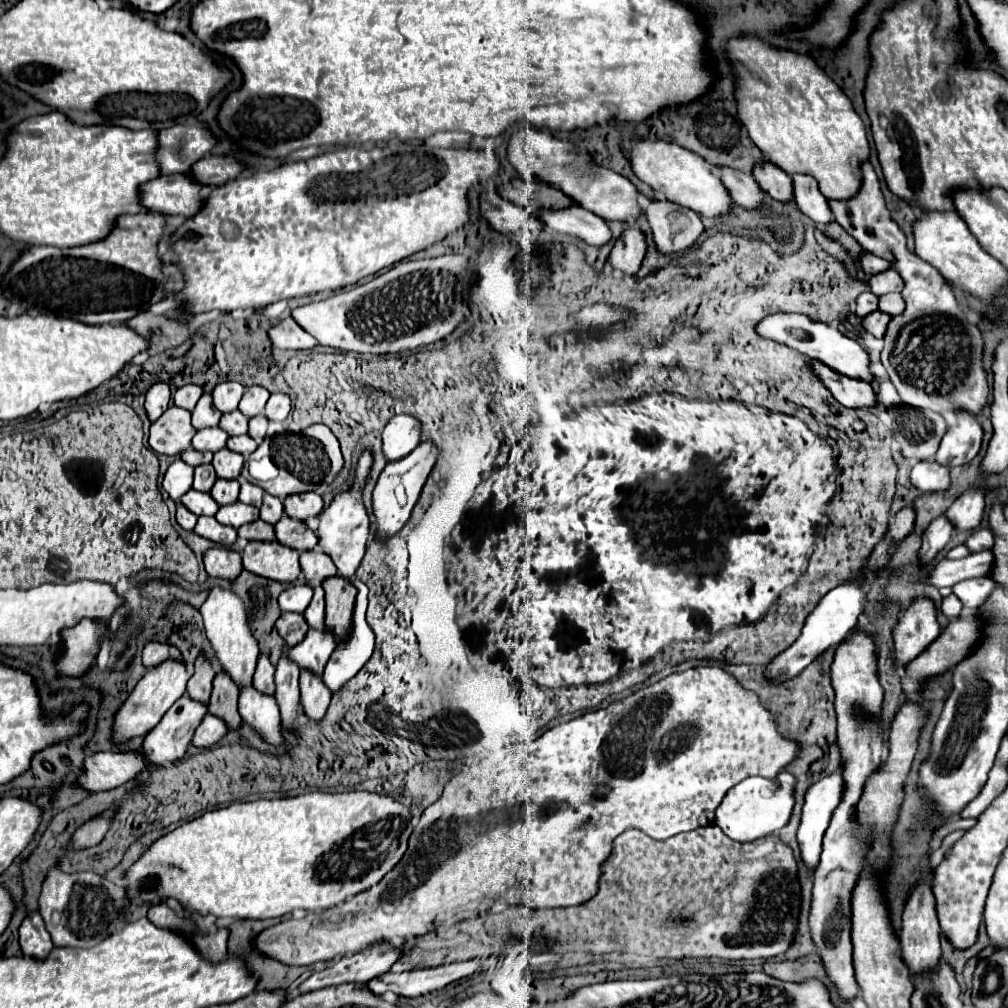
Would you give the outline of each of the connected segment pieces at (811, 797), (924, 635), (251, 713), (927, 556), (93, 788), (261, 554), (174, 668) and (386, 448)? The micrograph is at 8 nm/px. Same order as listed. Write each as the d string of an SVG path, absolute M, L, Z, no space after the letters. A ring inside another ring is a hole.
M842 769L812 785L806 793L802 823L798 829L800 857L808 869L816 869L822 851L822 837L842 797Z
M926 597L916 599L906 611L902 611L902 615L892 631L896 665L908 665L938 635L940 635L940 627L936 621L934 603Z
M244 687L240 691L238 711L242 721L258 733L270 745L284 745L284 735L280 727L280 713L274 697L262 695L254 687Z
M940 515L938 519L934 519L934 523L930 523L930 527L922 537L922 549L918 553L920 561L932 563L938 551L950 541L952 531L954 531L954 525L950 523L950 519L946 519L946 515Z
M94 753L84 759L84 773L78 785L90 793L108 791L134 779L146 769L146 761L138 753Z
M250 541L242 551L242 561L246 571L280 583L292 583L300 575L298 553L278 541Z
M166 661L160 663L158 667L152 667L146 671L146 675L136 683L128 699L120 705L120 709L114 715L112 721L112 741L114 743L126 743L134 737L146 735L152 727L158 725L158 721L164 717L164 713L170 709L170 705L180 699L186 691L186 681L190 679L186 665L178 661Z
M396 415L382 431L382 451L388 463L398 461L418 447L420 435L416 419L410 415Z

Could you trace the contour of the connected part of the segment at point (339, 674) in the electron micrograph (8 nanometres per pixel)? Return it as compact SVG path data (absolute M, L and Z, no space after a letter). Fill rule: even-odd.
M356 577L350 581L358 589L356 607L352 613L352 631L344 639L346 643L340 643L334 649L326 669L322 673L322 681L326 683L326 687L332 693L338 693L340 687L344 687L366 665L366 661L370 659L370 655L374 651L374 631L366 623L368 587Z

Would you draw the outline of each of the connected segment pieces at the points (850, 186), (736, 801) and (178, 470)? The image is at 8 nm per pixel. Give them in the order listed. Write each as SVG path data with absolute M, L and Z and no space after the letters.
M734 37L726 45L726 53L732 55L732 71L736 75L736 103L742 125L750 131L756 147L766 159L784 169L788 175L808 173L816 177L818 187L826 199L850 199L862 185L860 163L868 159L870 147L862 119L856 115L852 101L842 89L808 57L788 49L776 49L760 39Z
M787 771L781 772L775 781L762 779L762 777L748 777L742 783L738 783L738 787L732 787L724 795L722 803L718 805L714 823L730 839L740 841L740 843L748 843L748 841L756 841L760 837L772 835L778 829L782 829L792 815L795 783L795 777Z
M176 459L168 467L168 471L164 475L164 481L162 481L162 487L170 495L172 501L178 503L180 497L186 491L190 491L190 487L192 487L192 473L194 473L194 469L190 465L186 465L182 459Z

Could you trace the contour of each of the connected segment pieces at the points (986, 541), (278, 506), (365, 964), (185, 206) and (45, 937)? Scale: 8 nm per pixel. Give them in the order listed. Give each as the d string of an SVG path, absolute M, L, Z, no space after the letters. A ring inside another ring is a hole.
M976 531L976 533L972 533L972 535L966 539L964 545L966 545L972 553L976 553L976 551L990 549L990 547L992 547L992 539L990 539L990 535L984 533L984 531Z
M264 495L264 503L260 507L260 519L270 523L270 525L276 525L278 519L282 517L284 513L284 505L280 499L274 499L272 495Z
M378 943L356 955L340 959L330 969L312 973L304 983L298 985L298 991L308 993L332 985L342 985L342 983L364 983L372 977L386 973L396 963L398 957L400 951L396 951L390 943Z
M186 173L160 175L158 179L142 185L142 207L166 218L164 236L171 236L187 217L198 213L202 201L204 187Z
M40 911L28 913L26 919L20 923L20 945L22 945L22 953L28 957L38 957L44 959L50 949L54 947L50 933L44 927L44 921L40 917Z

